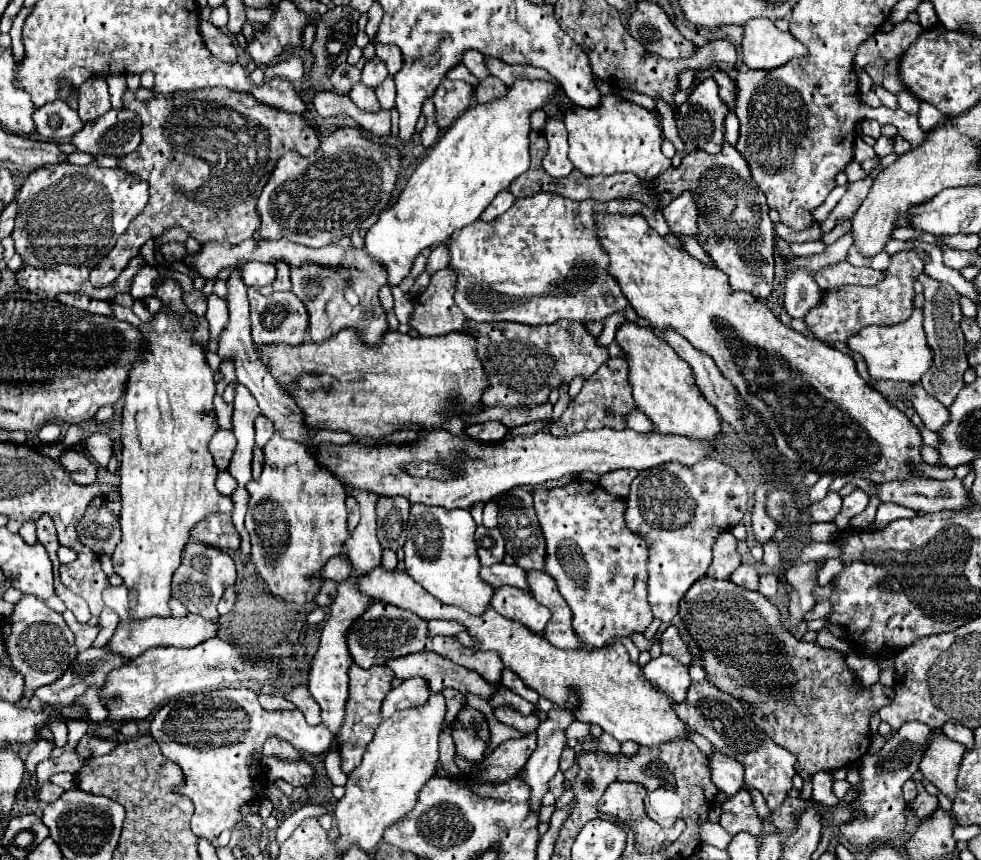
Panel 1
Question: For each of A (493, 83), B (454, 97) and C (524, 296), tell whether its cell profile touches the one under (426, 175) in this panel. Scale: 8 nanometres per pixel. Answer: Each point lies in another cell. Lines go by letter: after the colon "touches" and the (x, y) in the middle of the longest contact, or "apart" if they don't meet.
A: touches (492, 100)
B: touches (457, 117)
C: touches (461, 228)

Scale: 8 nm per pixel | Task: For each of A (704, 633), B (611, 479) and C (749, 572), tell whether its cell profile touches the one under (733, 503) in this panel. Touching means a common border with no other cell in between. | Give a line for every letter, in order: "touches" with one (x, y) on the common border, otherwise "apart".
A: touches (687, 591)
B: touches (630, 484)
C: apart

